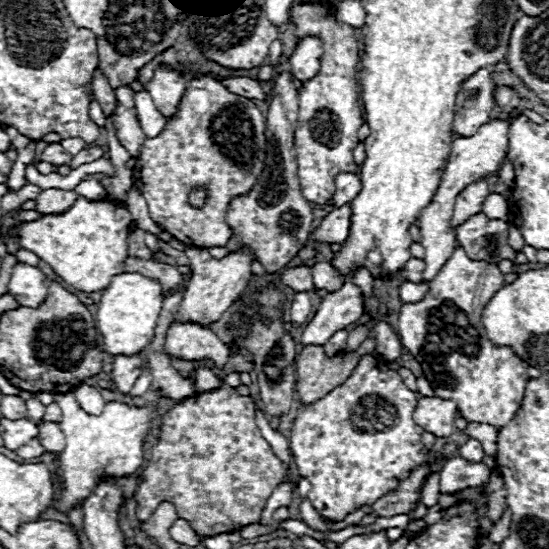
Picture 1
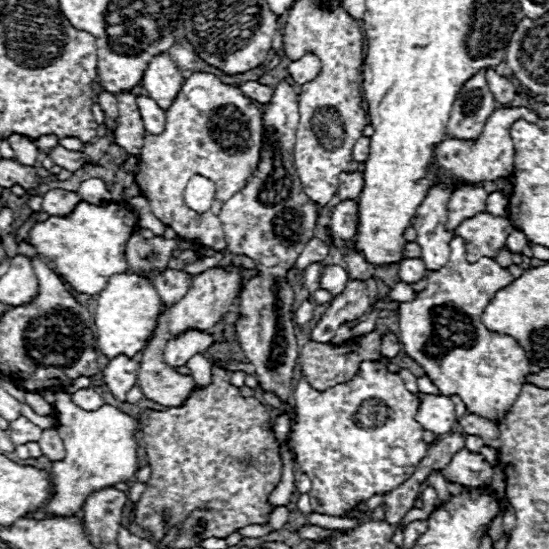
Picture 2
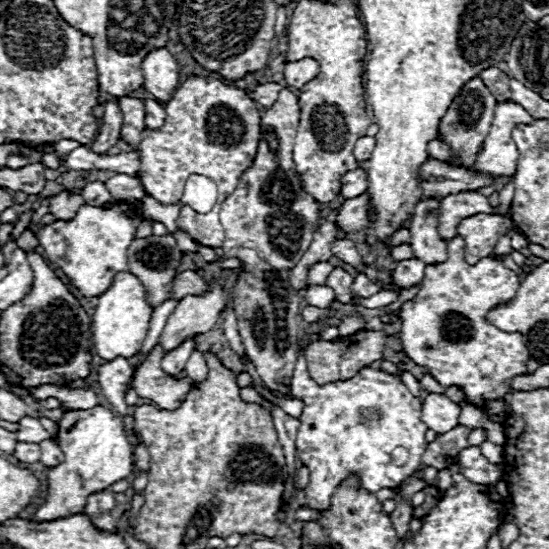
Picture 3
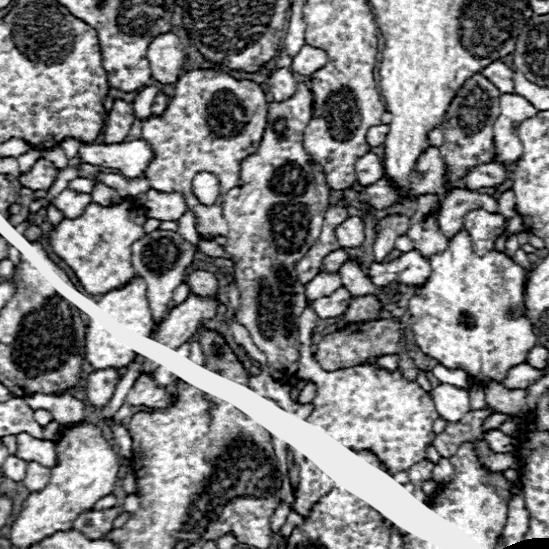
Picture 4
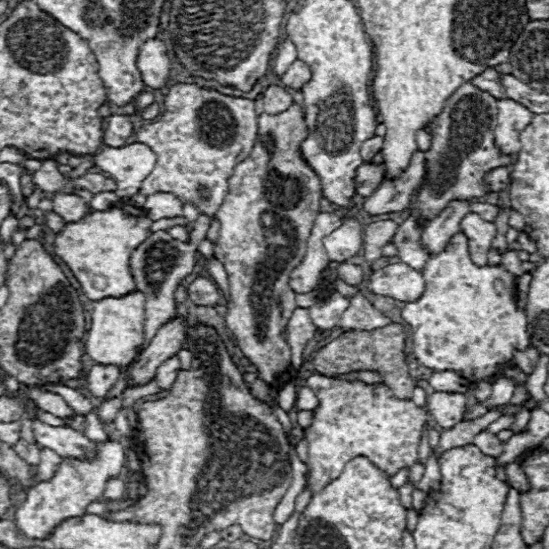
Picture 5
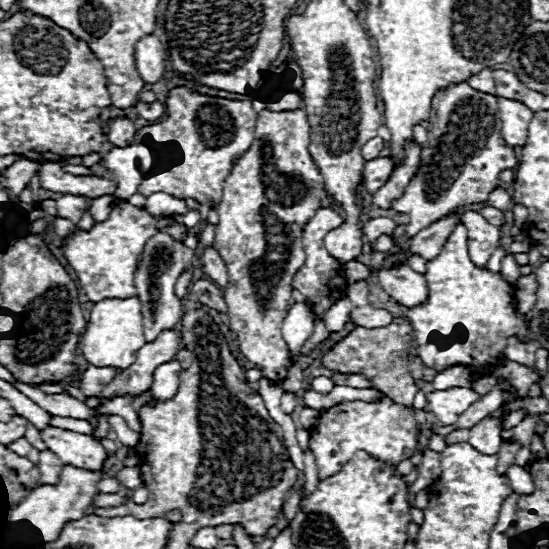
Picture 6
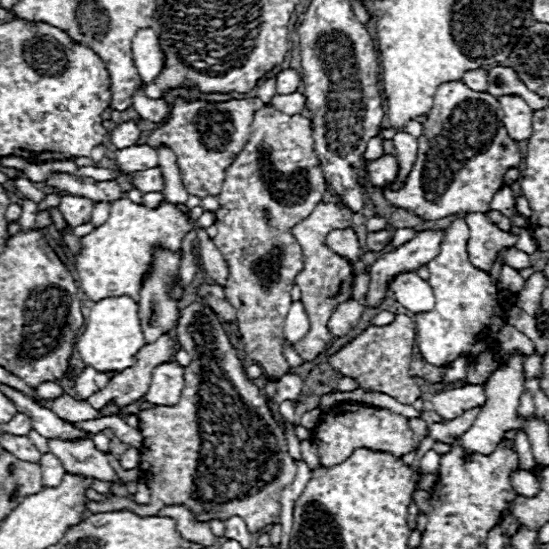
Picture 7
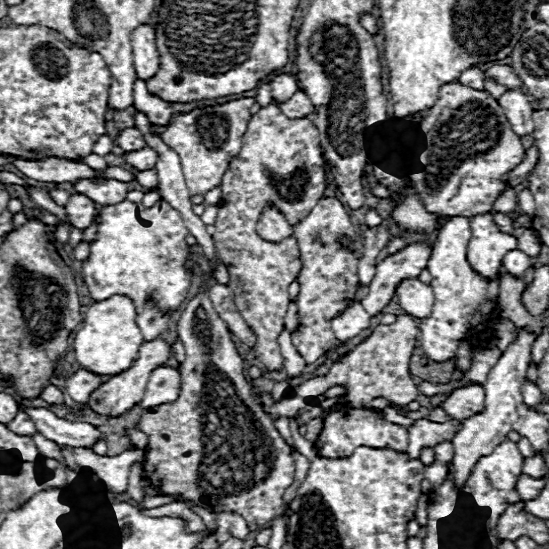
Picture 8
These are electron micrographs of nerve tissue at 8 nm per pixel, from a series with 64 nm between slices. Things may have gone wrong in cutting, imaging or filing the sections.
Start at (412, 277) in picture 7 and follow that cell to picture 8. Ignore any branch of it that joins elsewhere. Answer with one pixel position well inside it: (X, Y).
(415, 297)

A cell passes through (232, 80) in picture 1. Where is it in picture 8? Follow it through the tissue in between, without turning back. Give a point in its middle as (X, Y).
(299, 106)

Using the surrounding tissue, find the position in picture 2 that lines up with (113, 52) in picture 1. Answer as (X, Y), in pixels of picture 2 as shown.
(113, 52)

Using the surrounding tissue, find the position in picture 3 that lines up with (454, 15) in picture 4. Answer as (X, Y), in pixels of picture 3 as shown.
(448, 23)

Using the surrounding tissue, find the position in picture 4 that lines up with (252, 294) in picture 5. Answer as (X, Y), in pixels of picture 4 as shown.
(258, 287)

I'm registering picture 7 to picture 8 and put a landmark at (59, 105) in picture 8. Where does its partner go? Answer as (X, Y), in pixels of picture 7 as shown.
(59, 105)

